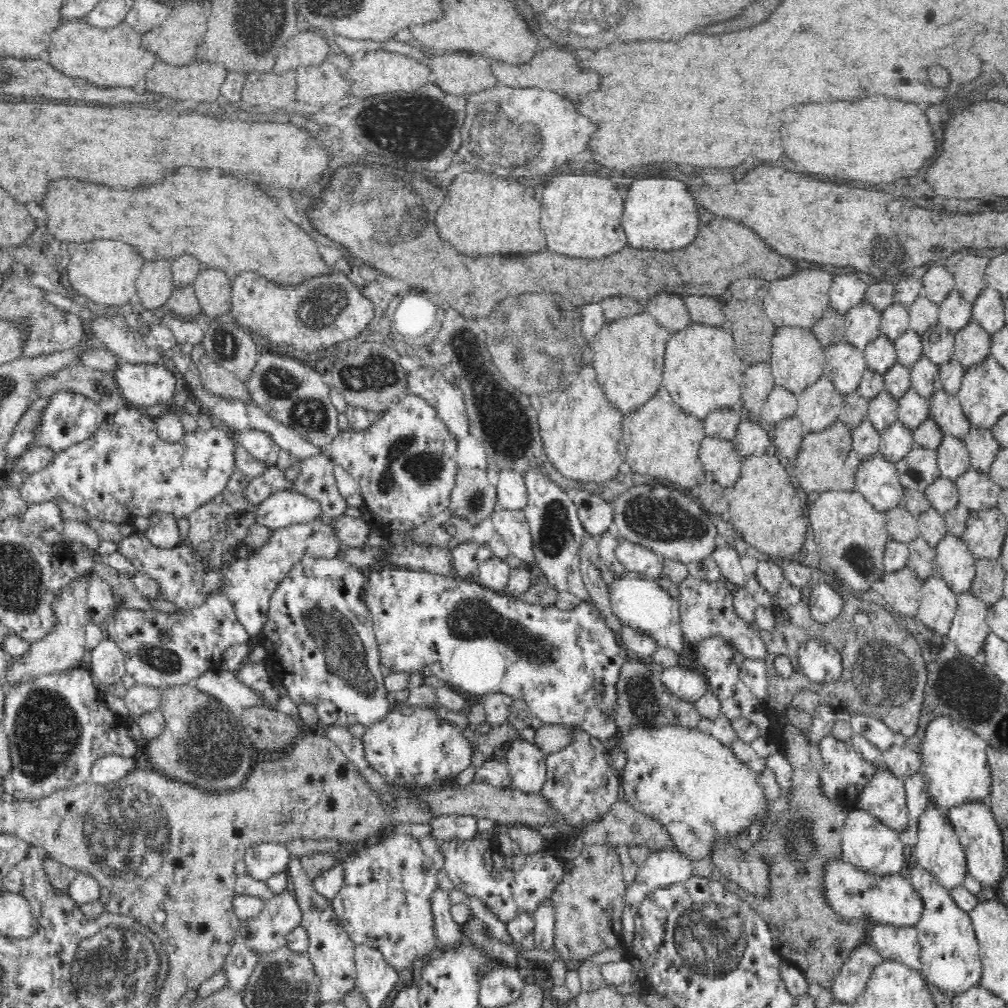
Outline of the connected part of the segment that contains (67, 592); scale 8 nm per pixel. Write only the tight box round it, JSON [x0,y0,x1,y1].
[6,574,91,688]

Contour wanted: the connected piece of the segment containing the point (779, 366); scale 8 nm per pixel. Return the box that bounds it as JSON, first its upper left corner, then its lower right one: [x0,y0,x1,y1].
[770,326,825,395]

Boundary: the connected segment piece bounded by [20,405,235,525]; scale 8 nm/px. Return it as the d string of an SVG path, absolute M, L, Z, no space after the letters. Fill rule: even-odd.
M127 405L125 409L118 410L114 415L108 415L103 424L98 428L98 431L91 436L89 440L70 446L67 450L61 451L54 458L54 461L46 468L42 468L34 474L25 476L23 484L20 485L20 493L22 493L22 499L26 501L26 504L30 503L43 503L46 501L54 501L57 498L54 496L62 496L66 498L68 502L72 504L78 504L86 510L88 517L95 517L100 520L109 521L116 524L130 524L134 522L136 517L150 517L156 511L164 511L168 514L172 514L176 519L188 518L199 506L202 506L206 501L214 498L225 487L226 482L230 478L231 472L234 467L234 440L233 435L227 430L215 425L211 431L196 429L194 432L186 433L179 441L175 443L169 443L166 440L162 440L158 436L158 425L156 420L148 415L144 409L135 408Z

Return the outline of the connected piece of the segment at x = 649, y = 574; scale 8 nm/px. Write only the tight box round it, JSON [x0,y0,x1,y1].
[616,539,664,581]

